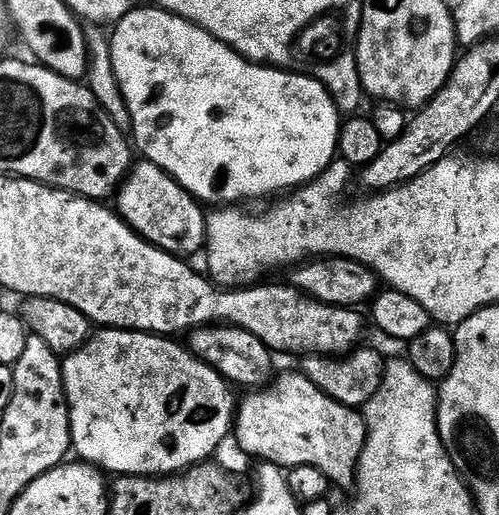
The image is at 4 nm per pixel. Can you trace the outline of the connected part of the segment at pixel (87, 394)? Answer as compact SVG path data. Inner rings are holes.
M102 327L95 330L89 336L87 342L83 343L81 348L69 352L61 360L62 366L62 389L64 392L64 402L68 408L69 414L73 416L72 435L75 440L94 438L94 447L98 451L90 451L84 455L85 462L109 473L111 476L163 476L171 474L171 467L176 468L178 472L183 470L183 463L188 464L192 459L200 459L199 455L210 451L210 447L215 445L215 440L222 437L223 433L231 433L232 424L236 419L236 398L230 390L231 384L226 376L218 371L217 367L211 365L205 358L193 355L186 347L181 347L177 343L177 338L167 337L161 333L153 331L132 331L124 327ZM113 443L118 443L118 451L106 451Z

